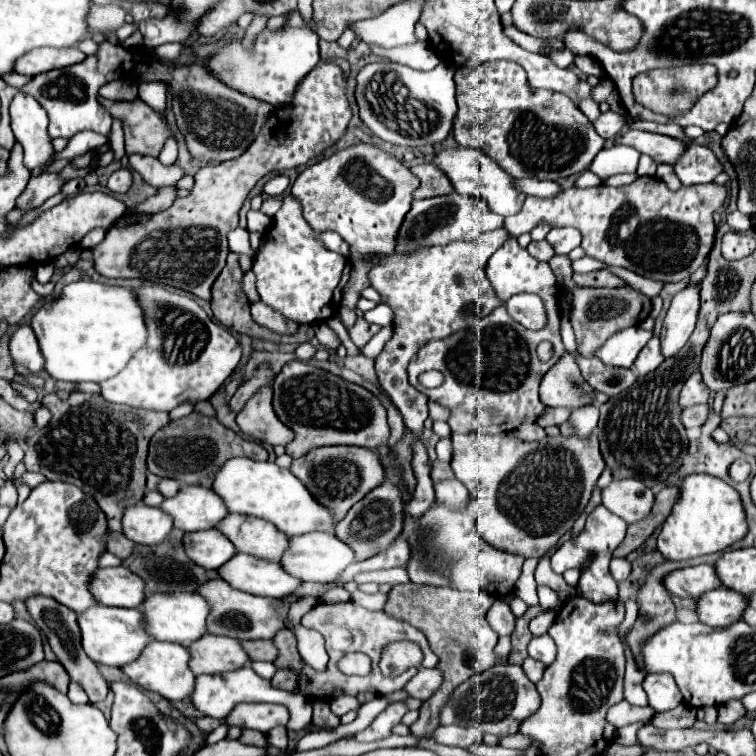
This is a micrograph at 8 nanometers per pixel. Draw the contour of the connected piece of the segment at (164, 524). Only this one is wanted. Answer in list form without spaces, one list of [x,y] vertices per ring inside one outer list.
[[[140,504],[124,512],[122,526],[124,526],[124,536],[134,540],[136,544],[156,546],[170,536],[174,520],[160,508]]]

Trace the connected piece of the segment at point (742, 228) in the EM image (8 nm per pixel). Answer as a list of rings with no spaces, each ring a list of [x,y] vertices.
[[[730,212],[728,214],[728,226],[734,230],[734,232],[746,232],[750,228],[750,218],[744,216],[742,212]]]

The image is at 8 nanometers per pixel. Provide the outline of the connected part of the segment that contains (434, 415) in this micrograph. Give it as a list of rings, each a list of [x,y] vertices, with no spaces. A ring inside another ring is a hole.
[[[428,400],[428,410],[430,410],[430,418],[432,420],[448,420],[450,418],[450,410],[438,402]]]

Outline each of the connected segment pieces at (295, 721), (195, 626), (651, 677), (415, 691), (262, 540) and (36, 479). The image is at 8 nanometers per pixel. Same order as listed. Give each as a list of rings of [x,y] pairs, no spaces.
[[[250,666],[244,670],[234,670],[232,674],[218,674],[218,676],[196,676],[196,694],[192,694],[192,704],[210,718],[226,718],[238,704],[244,702],[270,702],[270,704],[282,704],[292,712],[292,730],[302,730],[310,726],[312,718],[312,704],[310,698],[302,694],[292,694],[286,690],[274,688],[268,680],[260,678]]]
[[[150,594],[142,610],[148,622],[148,632],[154,640],[190,646],[208,632],[206,620],[210,614],[210,604],[200,594]]]
[[[648,674],[644,678],[644,690],[648,702],[656,712],[666,712],[682,704],[682,694],[672,678],[672,674]]]
[[[420,668],[418,674],[404,686],[404,690],[412,698],[428,700],[442,684],[442,672],[440,668]]]
[[[230,514],[216,528],[226,534],[232,544],[236,544],[238,552],[246,552],[262,560],[280,562],[284,552],[290,548],[288,534],[278,530],[272,522],[256,516]]]
[[[26,472],[24,476],[20,476],[20,478],[14,478],[14,486],[18,488],[20,486],[20,482],[24,482],[24,484],[28,484],[30,488],[32,486],[38,486],[42,480],[46,480],[42,474],[34,474],[34,472]]]

